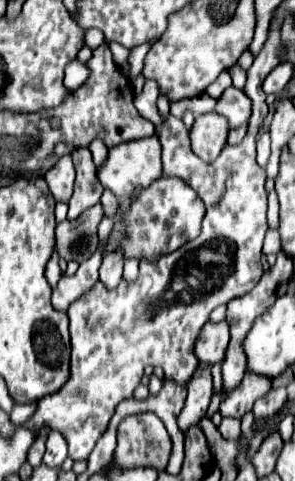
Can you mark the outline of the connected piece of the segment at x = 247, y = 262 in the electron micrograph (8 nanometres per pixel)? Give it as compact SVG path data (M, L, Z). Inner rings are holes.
M271 25L265 47L247 71L245 95L253 103L247 135L239 145L227 145L213 163L205 163L193 155L187 127L181 119L157 111L157 81L145 79L141 95L135 97L135 107L141 117L155 125L163 151L163 175L183 179L197 191L207 211L197 239L173 253L161 255L157 263L141 261L135 281L123 279L115 289L107 289L97 281L69 307L71 377L61 393L43 397L37 403L37 411L23 427L33 429L35 437L41 435L41 427L59 431L69 445L69 457L73 461L89 457L93 445L105 433L115 407L133 395L145 365L161 367L165 379L187 385L193 369L199 365L195 341L201 327L209 321L211 311L221 303L229 303L233 297L241 297L241 293L249 293L261 279L263 267L259 255L267 231L267 191L263 185L267 175L255 161L255 139L269 111L261 83L277 65L277 41L273 41L273 37L277 37L275 25Z

